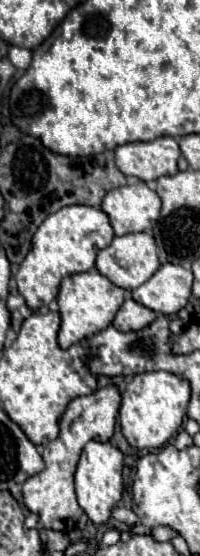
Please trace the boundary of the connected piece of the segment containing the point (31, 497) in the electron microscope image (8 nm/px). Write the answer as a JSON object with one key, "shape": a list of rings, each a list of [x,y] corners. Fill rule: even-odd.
{"shape":[[[106,386],[88,396],[72,398],[68,402],[64,414],[60,416],[60,436],[48,442],[48,446],[42,452],[46,468],[40,474],[30,476],[22,486],[26,508],[38,514],[44,528],[68,532],[76,526],[76,520],[82,514],[82,508],[78,506],[76,494],[74,494],[74,470],[76,470],[80,452],[88,440],[98,438],[106,442],[114,434],[118,408],[120,408],[120,392],[116,386]]]}

